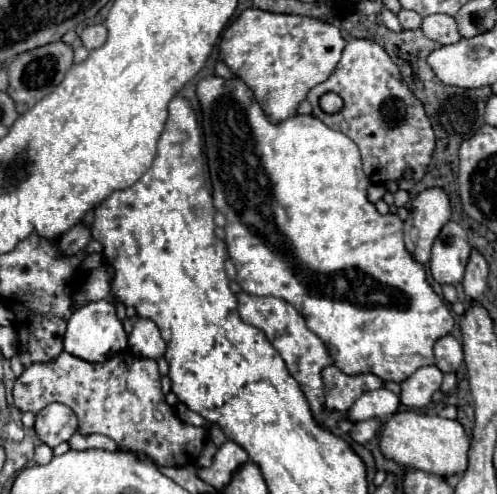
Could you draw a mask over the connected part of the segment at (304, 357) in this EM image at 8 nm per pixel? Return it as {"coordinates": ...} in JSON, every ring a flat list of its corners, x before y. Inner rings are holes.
{"coordinates":[[239,293,237,295,237,303,239,303,239,315,245,323,261,329,265,333,265,337,273,343,273,347,279,351,279,355,283,357,287,371,297,379,297,383,301,385,313,415,317,417,323,411,325,405,325,397,323,397,323,381,321,381,321,369,331,365,331,357,323,345,323,341,309,331,309,327,305,325,305,319,297,313,297,309,277,297,255,297,249,293]]}

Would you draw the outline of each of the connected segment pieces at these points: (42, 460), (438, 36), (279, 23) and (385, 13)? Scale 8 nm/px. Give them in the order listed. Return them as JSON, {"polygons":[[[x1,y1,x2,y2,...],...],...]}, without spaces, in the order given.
{"polygons":[[[39,445,37,449,35,449,35,462,39,463,39,465,45,465,45,463,49,463,53,459,53,449,49,447,49,445]],[[437,13,437,15,425,17,423,23,421,23,421,31,423,31,429,39,433,39,433,41,437,41,437,43,441,43,441,45,457,43,457,41,461,39,461,35,459,35,459,31,457,31,457,23,455,23,455,19,449,17,449,15,439,15,439,13]],[[247,9,225,29,219,43,219,59,227,63,233,75,241,77,253,89,255,99,263,105,267,117,273,123,279,123,293,117,307,93,331,77,337,61,341,59,343,47,345,39,341,37,341,31,327,21]],[[383,7,383,11,381,11,381,17,383,17,383,23,385,23,385,27,389,27,391,31,401,31,399,19,397,19,397,15,395,15,393,11,389,11,387,7]]]}

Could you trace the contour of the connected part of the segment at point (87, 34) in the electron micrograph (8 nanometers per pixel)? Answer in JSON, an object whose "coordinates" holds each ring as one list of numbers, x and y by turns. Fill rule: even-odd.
{"coordinates":[[91,25,85,27,85,31,81,33,81,41,83,45,91,51,91,49,99,49,105,41,107,41,107,29,105,25]]}

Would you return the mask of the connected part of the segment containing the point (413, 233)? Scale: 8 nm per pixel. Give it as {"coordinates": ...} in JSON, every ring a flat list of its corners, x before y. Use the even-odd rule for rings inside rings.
{"coordinates":[[429,187,425,191,421,191,411,205,409,211,409,219,405,221,405,245,411,251,411,255,419,261,419,263,427,263,429,255,431,255,431,247,435,237,439,235,439,231,443,229,443,225,451,219,451,205,449,205,449,197,445,193,445,189,441,187]]}

